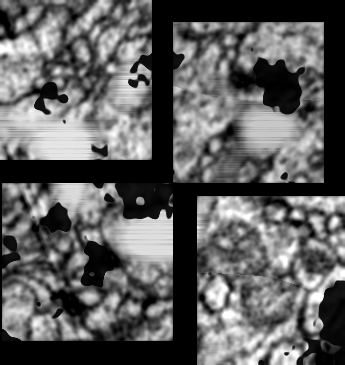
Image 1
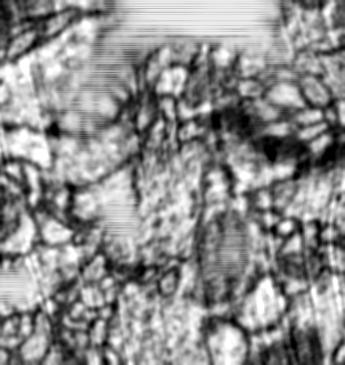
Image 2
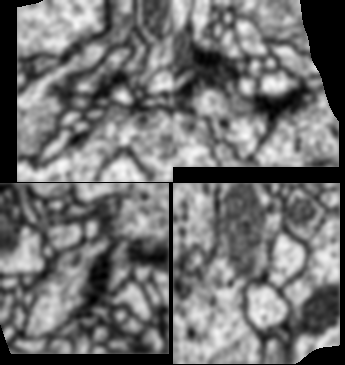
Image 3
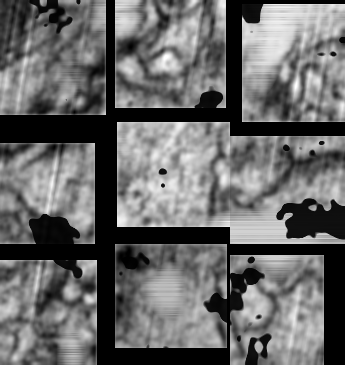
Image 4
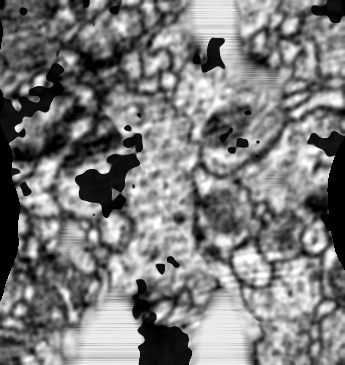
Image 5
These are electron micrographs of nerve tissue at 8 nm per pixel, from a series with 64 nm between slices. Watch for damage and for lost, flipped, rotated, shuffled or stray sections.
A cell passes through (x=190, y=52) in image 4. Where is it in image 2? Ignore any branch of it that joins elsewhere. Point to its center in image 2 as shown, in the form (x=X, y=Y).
(x=182, y=50)

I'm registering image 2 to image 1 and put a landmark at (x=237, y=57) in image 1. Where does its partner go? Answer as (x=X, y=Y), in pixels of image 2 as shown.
(x=111, y=243)

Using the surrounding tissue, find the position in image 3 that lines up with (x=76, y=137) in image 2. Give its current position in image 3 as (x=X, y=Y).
(x=72, y=143)

